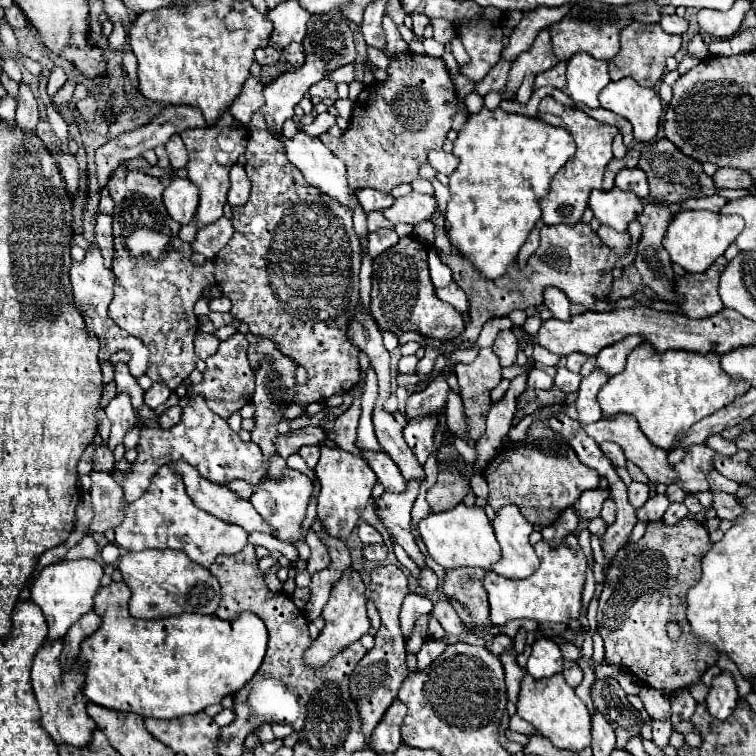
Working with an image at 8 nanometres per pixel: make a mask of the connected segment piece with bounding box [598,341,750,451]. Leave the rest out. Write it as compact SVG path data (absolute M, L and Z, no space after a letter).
M644 341L630 355L626 369L608 379L600 389L598 401L604 417L628 413L638 419L642 433L660 449L672 449L676 435L696 421L716 413L730 405L736 397L750 389L748 381L732 379L720 367L718 353L694 353L694 351L664 351L654 353L654 347Z

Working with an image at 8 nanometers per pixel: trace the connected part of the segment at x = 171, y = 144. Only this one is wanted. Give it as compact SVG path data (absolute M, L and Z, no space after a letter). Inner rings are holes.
M172 135L170 141L166 143L166 151L168 151L168 157L170 157L170 165L174 169L182 169L186 167L188 163L188 153L186 153L186 147L180 139L180 135Z

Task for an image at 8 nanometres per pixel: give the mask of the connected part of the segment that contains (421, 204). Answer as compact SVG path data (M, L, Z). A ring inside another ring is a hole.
M408 193L404 197L398 197L392 207L384 209L384 217L392 223L408 223L408 225L418 225L420 221L430 219L432 211L436 207L434 195L424 195L424 193Z

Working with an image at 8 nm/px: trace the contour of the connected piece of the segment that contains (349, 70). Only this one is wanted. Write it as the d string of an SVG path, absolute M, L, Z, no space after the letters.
M346 65L346 67L338 67L336 71L330 73L330 79L334 83L350 83L354 79L354 65Z

